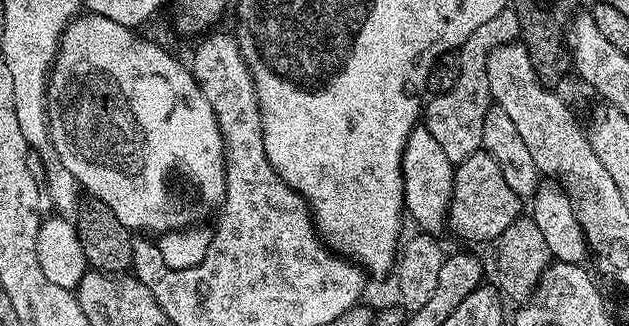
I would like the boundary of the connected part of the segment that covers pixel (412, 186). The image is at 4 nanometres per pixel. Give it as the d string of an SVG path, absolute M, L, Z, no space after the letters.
M418 125L413 128L413 132L407 137L407 145L403 149L403 157L401 158L401 168L403 169L403 187L405 189L405 211L407 212L408 218L409 215L418 223L420 230L422 232L428 233L434 237L440 236L440 231L443 232L447 227L447 220L449 217L449 206L451 205L451 197L453 196L453 173L455 170L455 164L447 157L447 153L443 153L441 146L435 141L435 137L431 137L431 133L423 125Z

